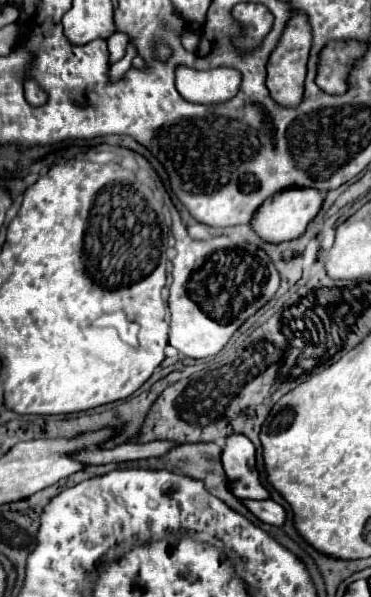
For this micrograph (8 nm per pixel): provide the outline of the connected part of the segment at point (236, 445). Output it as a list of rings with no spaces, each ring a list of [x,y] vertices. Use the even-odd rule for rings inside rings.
[[[233,433],[231,437],[227,437],[225,447],[221,451],[221,463],[229,479],[229,489],[237,499],[269,497],[255,469],[255,447],[247,437],[239,433]]]

